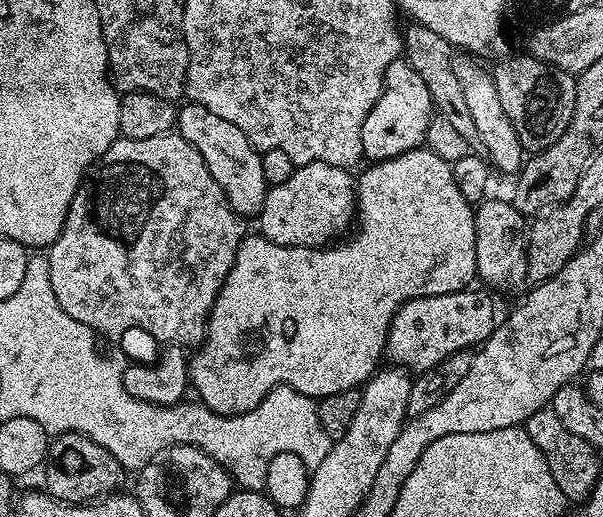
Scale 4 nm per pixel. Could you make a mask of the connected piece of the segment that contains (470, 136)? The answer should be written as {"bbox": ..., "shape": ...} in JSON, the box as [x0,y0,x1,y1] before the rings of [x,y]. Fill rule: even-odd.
{"bbox":[401,23,478,146],"shape":[[[416,23],[408,25],[408,29],[406,26],[401,33],[401,49],[405,60],[413,67],[413,71],[417,71],[417,75],[421,75],[425,87],[429,87],[431,104],[437,110],[438,116],[449,119],[449,124],[464,137],[468,146],[478,146],[477,123],[473,123],[473,114],[465,104],[465,95],[461,95],[461,83],[457,83],[457,75],[453,75],[453,46],[425,26]]]}

